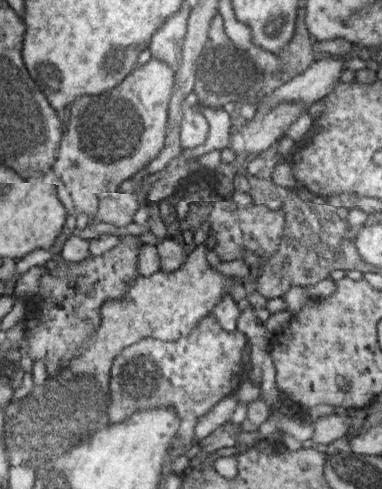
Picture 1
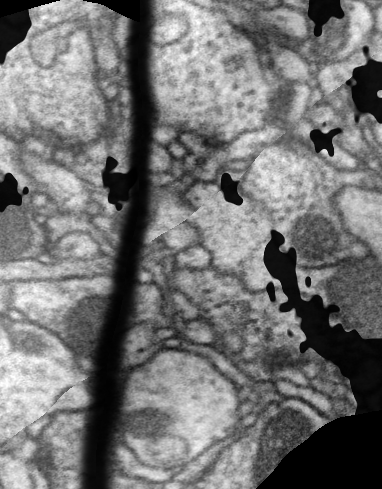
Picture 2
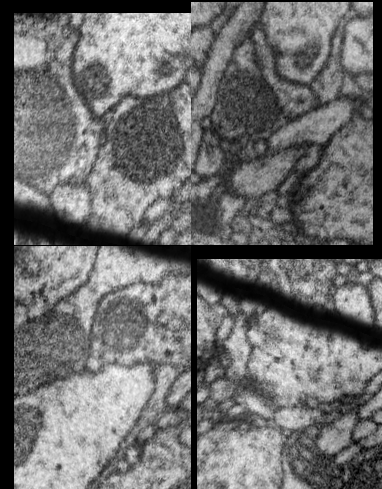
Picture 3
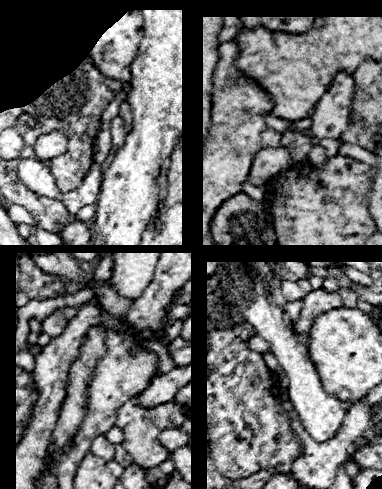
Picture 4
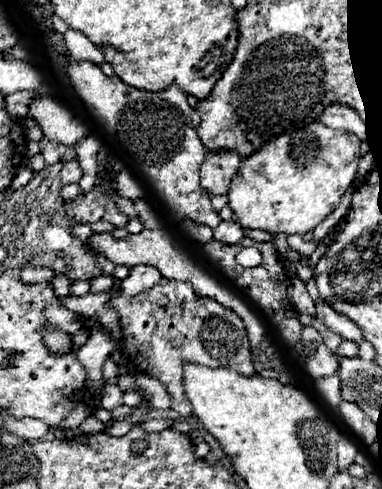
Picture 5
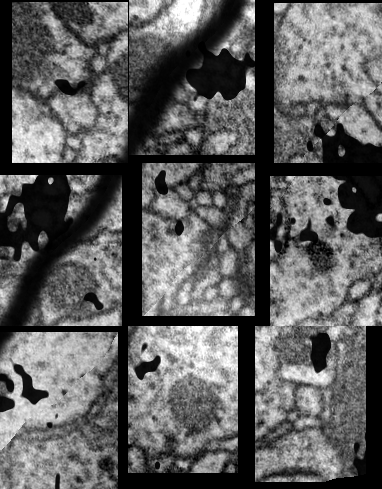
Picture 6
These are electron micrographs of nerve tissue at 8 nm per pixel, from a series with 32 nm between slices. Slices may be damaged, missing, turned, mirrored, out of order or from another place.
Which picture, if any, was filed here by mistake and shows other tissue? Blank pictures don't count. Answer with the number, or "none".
4

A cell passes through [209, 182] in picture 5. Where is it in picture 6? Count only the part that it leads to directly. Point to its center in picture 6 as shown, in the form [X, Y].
[75, 110]

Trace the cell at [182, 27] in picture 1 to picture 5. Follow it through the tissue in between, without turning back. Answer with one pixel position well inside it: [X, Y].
[80, 48]

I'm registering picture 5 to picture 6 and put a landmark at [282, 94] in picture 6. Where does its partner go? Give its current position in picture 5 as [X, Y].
[7, 180]

